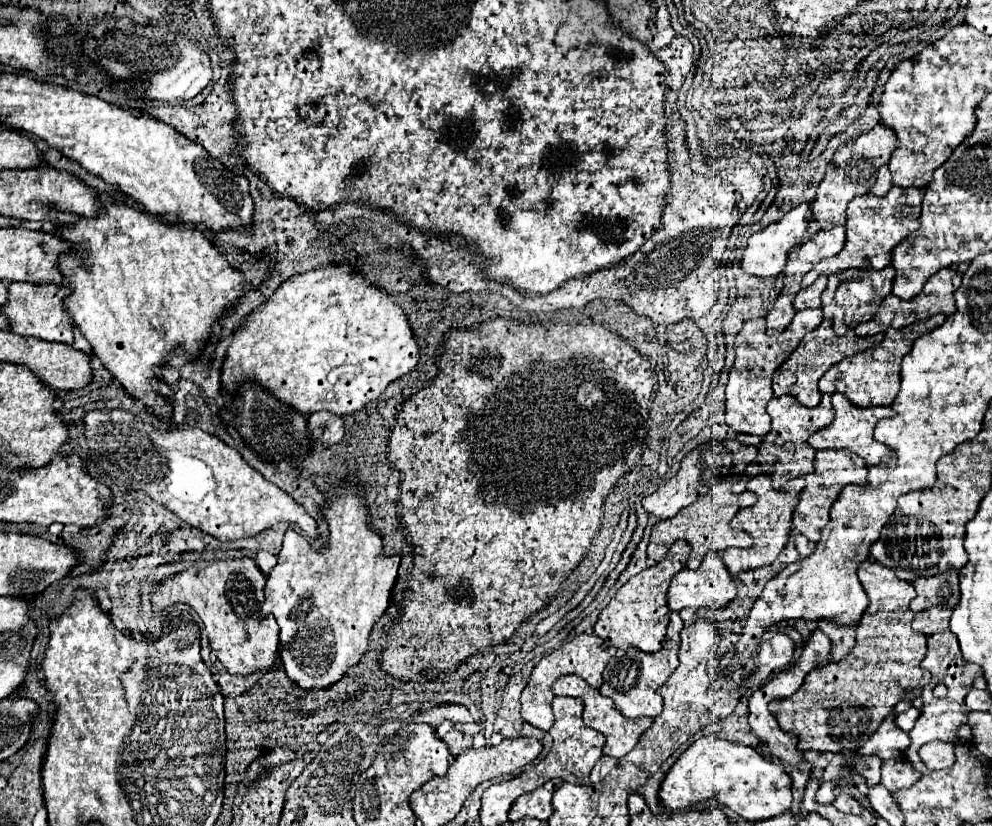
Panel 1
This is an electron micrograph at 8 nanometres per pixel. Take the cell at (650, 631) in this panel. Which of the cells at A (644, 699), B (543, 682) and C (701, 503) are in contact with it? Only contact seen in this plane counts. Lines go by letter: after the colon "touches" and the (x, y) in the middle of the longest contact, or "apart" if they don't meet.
A: touches (647, 651)
B: touches (603, 641)
C: touches (671, 545)

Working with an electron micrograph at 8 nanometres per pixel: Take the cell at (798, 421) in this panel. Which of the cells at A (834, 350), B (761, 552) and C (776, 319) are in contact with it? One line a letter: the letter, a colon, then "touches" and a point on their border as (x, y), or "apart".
A: touches (798, 400)
B: touches (769, 478)
C: apart

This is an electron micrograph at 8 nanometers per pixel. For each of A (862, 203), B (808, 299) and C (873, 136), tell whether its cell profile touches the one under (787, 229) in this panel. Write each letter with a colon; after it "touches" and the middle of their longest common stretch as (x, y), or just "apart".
A: apart
B: apart
C: touches (811, 208)

